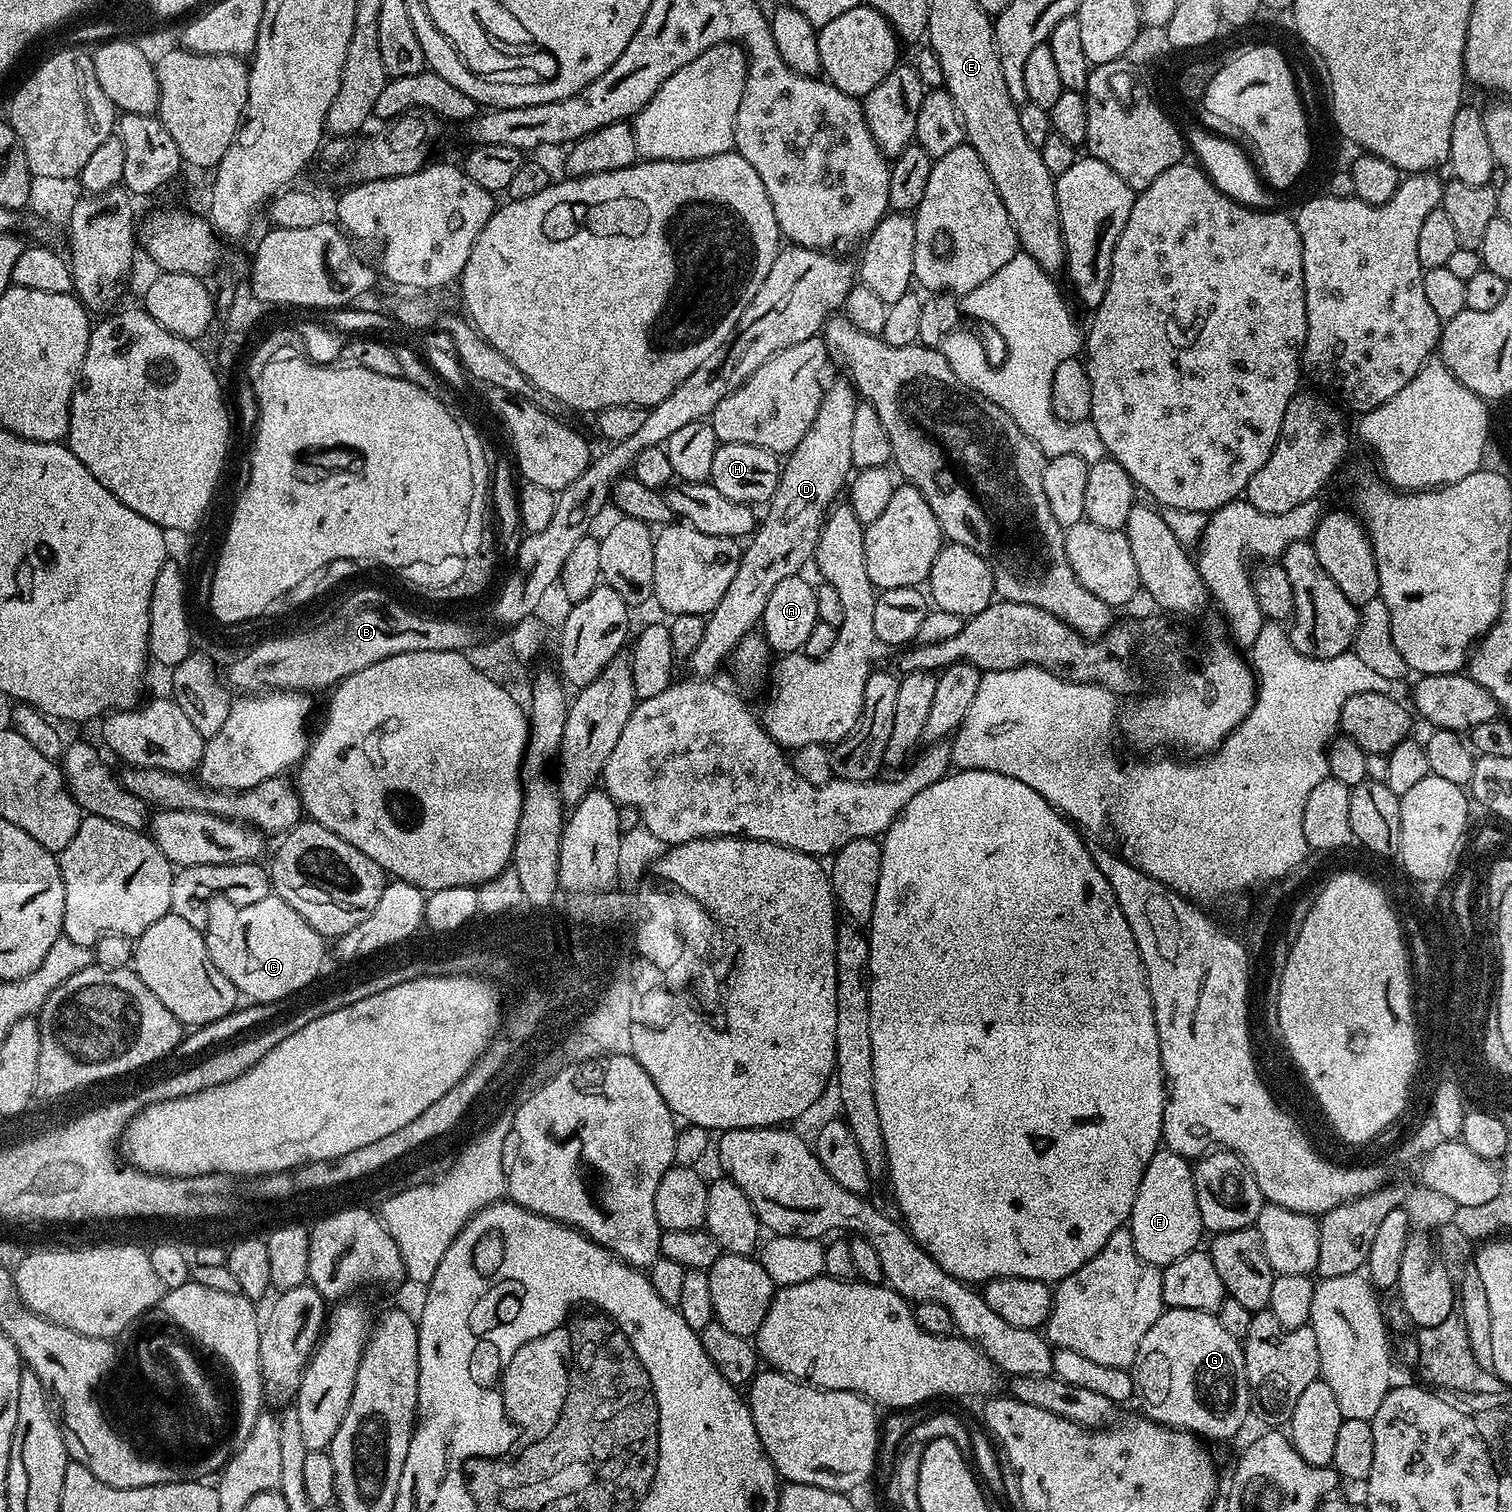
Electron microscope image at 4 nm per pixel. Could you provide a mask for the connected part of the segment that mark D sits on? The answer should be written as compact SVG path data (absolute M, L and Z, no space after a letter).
M841 378L827 385L824 390L824 401L818 406L818 414L806 430L806 438L798 442L798 446L787 457L780 473L780 484L776 488L776 493L766 505L764 518L759 521L758 527L752 532L746 547L740 554L740 565L738 574L734 574L734 582L730 584L726 594L712 613L707 617L706 631L702 636L701 645L694 650L694 654L688 657L688 664L695 671L697 677L710 678L721 666L722 662L733 655L735 648L747 635L749 635L756 625L763 619L767 599L770 593L782 582L791 576L801 575L804 563L813 559L816 551L816 543L820 537L820 528L823 527L828 518L830 509L837 503L836 495L845 491L850 480L850 473L854 465L850 454L852 444L852 424L854 422L854 410L858 403L858 393L855 384L847 378Z

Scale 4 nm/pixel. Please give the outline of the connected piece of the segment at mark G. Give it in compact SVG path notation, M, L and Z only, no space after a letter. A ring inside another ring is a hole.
M1168 1308L1146 1330L1142 1346L1131 1366L1132 1381L1136 1384L1138 1400L1143 1415L1156 1424L1165 1424L1167 1428L1180 1428L1183 1432L1192 1432L1205 1441L1228 1440L1240 1432L1240 1427L1250 1420L1248 1402L1248 1383L1244 1365L1244 1349L1241 1341L1230 1338L1230 1333L1218 1322L1216 1315L1202 1310L1182 1310Z

